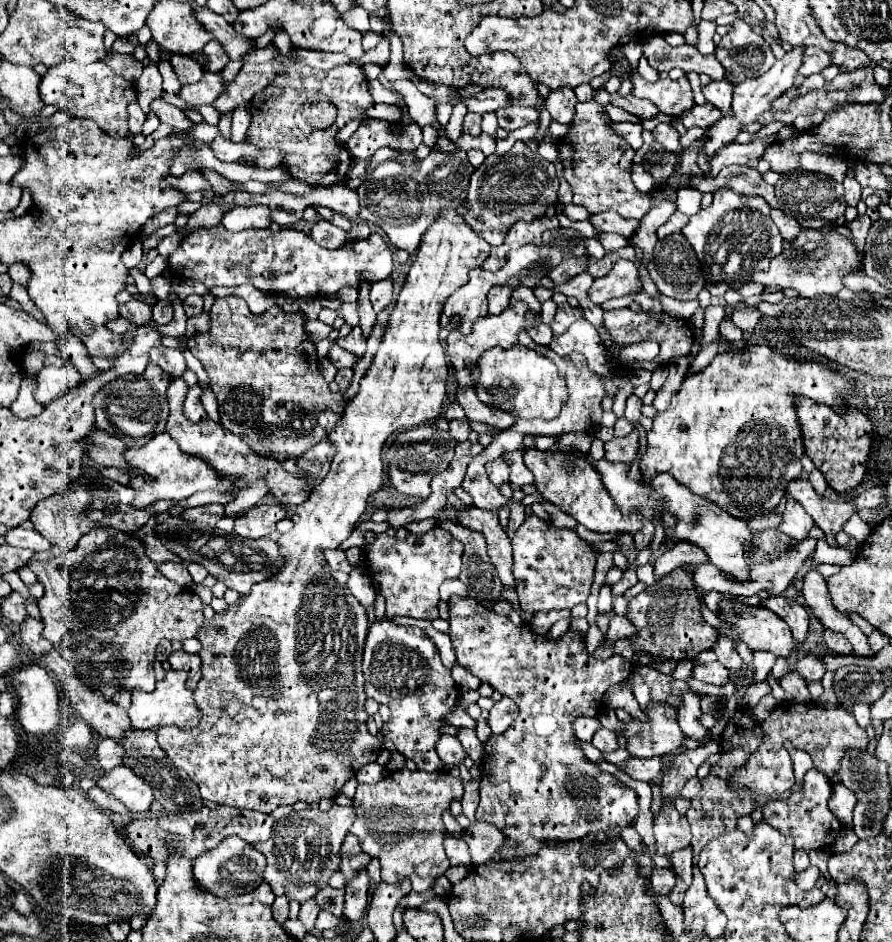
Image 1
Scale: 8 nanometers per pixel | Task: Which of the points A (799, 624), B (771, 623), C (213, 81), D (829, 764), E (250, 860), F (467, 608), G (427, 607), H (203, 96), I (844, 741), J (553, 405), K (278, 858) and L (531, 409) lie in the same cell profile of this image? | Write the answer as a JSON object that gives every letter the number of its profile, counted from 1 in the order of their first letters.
{"A":1,"B":2,"C":3,"D":4,"E":5,"F":6,"G":7,"H":3,"I":4,"J":8,"K":9,"L":8}

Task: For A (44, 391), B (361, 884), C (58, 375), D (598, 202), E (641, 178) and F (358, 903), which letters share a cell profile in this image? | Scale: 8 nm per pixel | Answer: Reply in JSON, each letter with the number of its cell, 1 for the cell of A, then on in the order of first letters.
{"A":1,"B":2,"C":1,"D":3,"E":4,"F":2}

